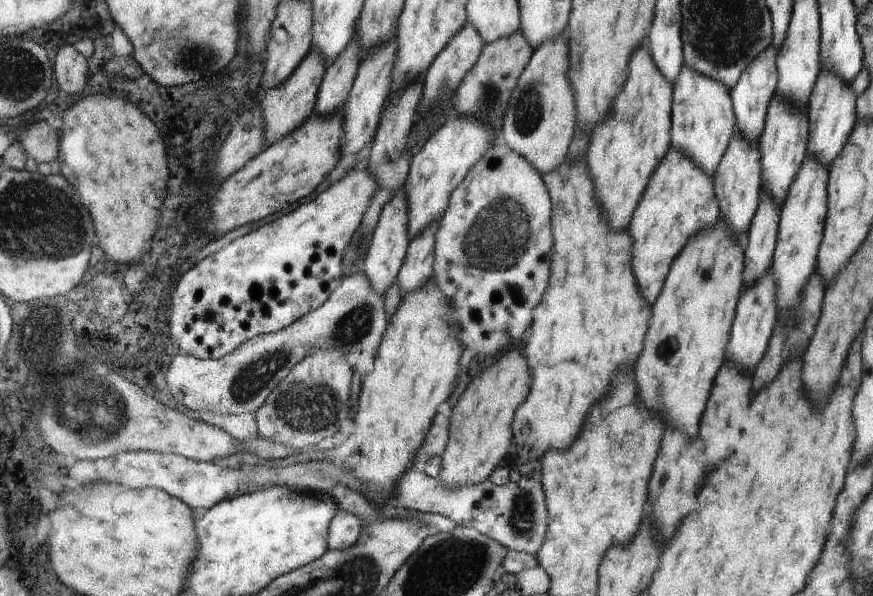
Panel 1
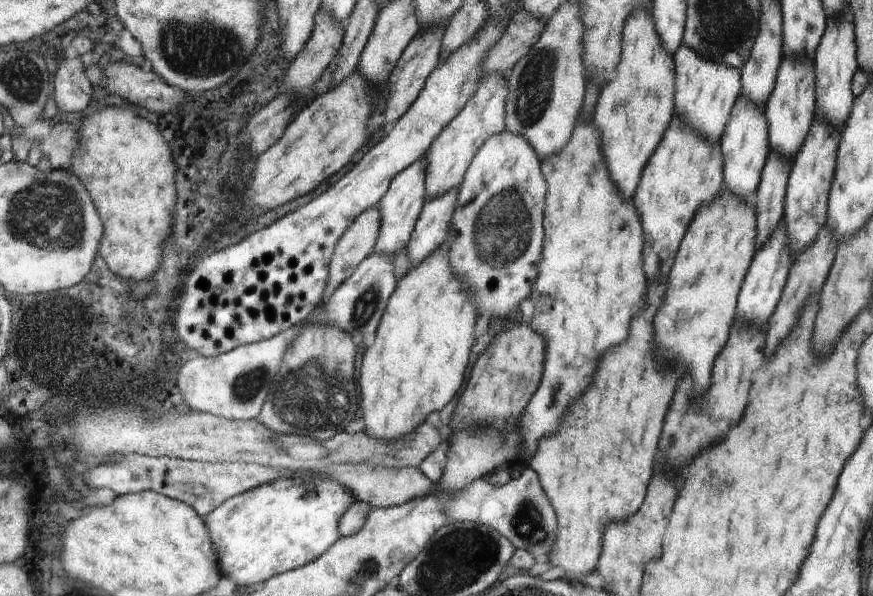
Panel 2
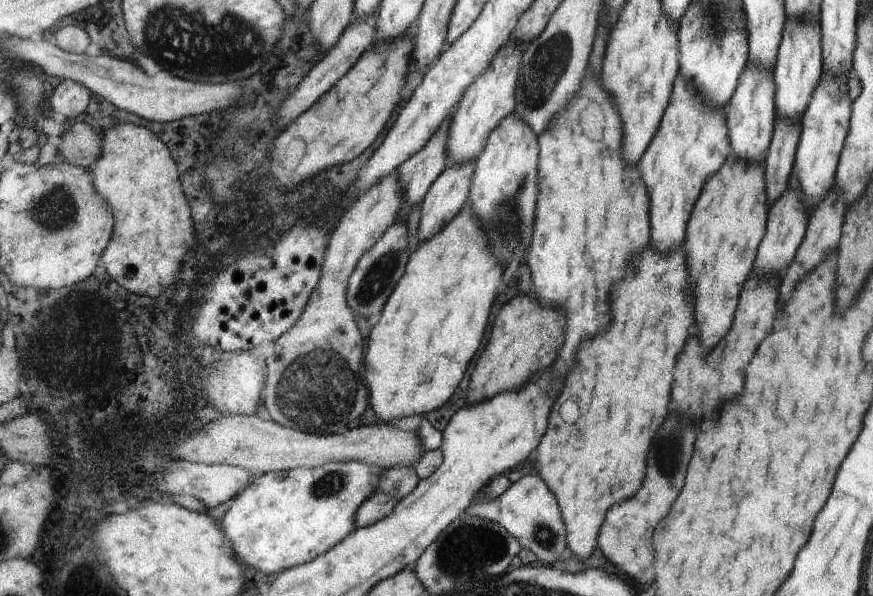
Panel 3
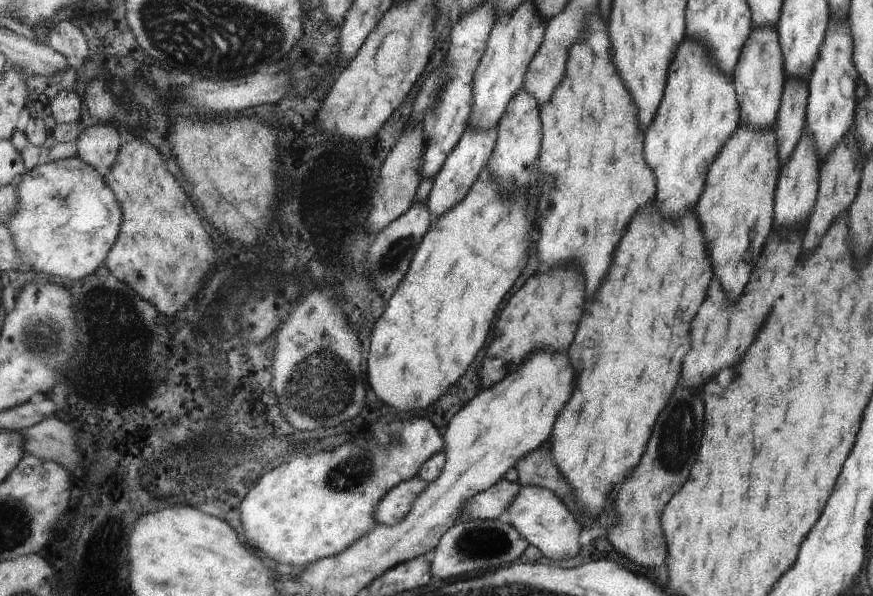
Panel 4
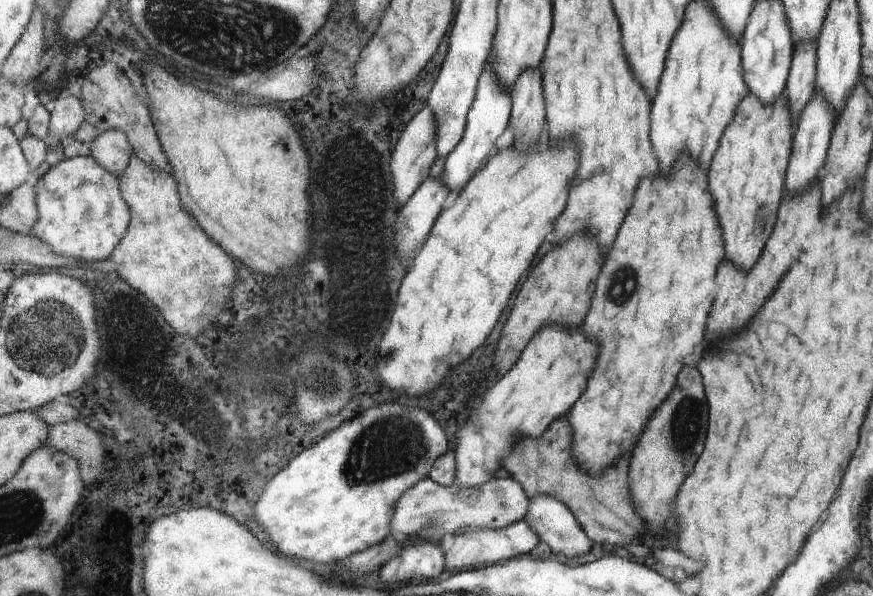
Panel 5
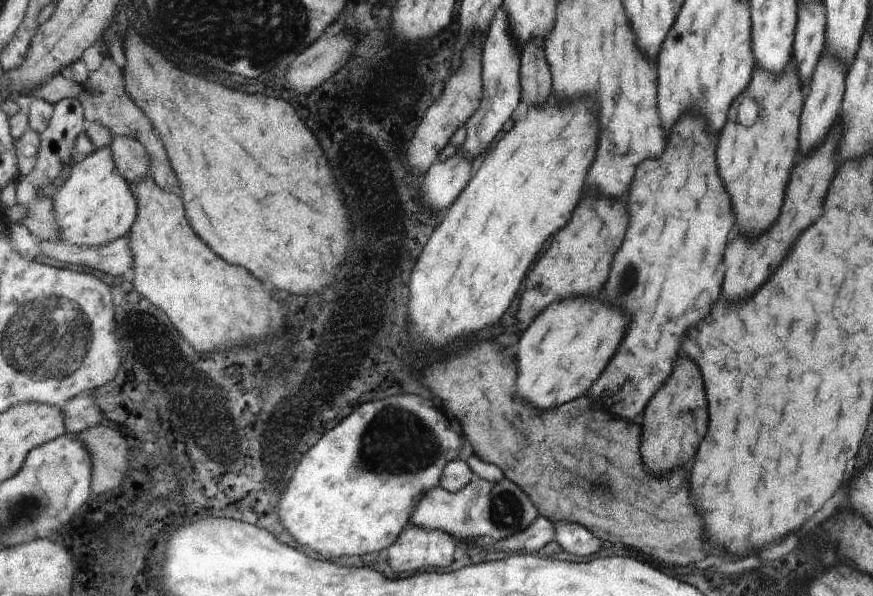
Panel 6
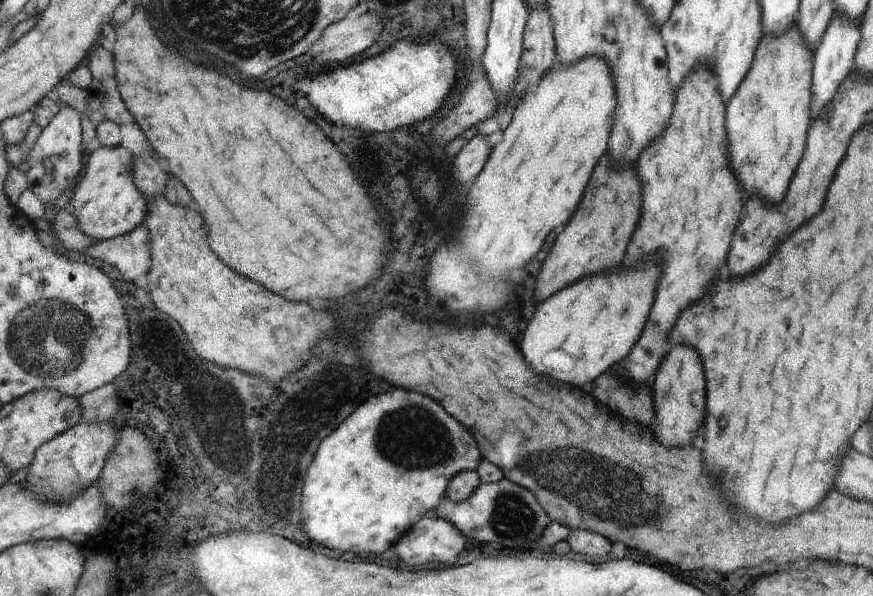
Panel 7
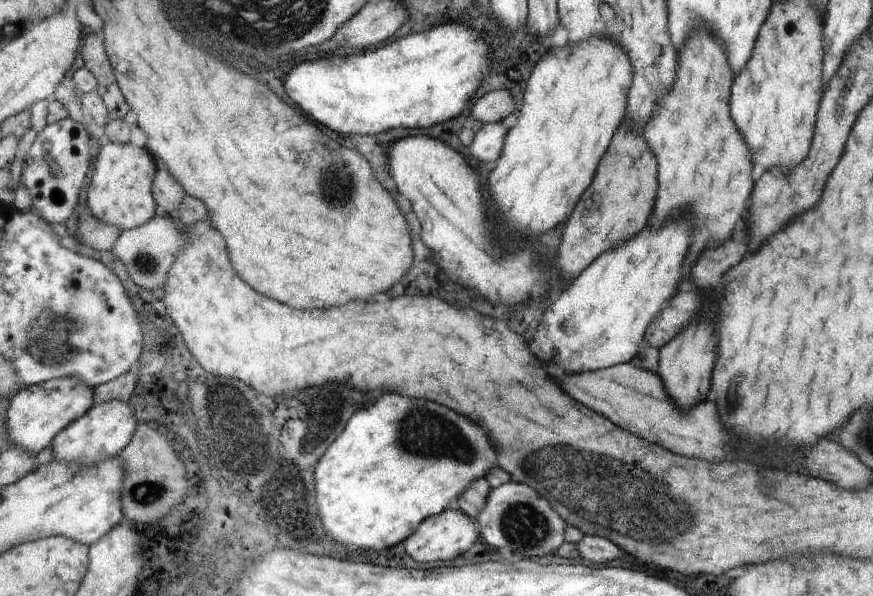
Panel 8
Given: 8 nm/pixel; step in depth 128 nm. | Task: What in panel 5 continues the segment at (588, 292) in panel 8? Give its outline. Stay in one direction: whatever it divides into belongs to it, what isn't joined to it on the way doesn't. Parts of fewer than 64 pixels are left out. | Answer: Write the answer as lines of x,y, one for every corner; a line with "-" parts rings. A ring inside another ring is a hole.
560,324
548,325
538,330
536,336
526,345
526,354
522,354
522,362
518,362
514,370
508,370
496,384
492,384
484,392
480,406
476,406
470,412
468,420
456,432
454,485
476,487
492,480
494,472
501,468
501,461
513,452
513,446
518,438
522,436
538,438
553,421
562,417
564,412
568,412
570,406
580,398
580,394
586,388
586,378
590,376
594,368
594,360
598,356
598,344
594,344
592,340
586,340
580,330
574,330
574,332
568,332
568,330
570,328

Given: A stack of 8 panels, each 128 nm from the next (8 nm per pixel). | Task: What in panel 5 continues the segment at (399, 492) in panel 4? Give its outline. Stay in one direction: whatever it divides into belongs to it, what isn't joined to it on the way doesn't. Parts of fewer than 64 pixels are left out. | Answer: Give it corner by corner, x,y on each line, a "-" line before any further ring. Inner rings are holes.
512,477
492,480
476,487
442,486
433,479
417,482
398,501
394,513
392,536
398,541
440,530
440,537
447,541
460,536
466,529
500,530
523,521
530,510
530,499
524,487

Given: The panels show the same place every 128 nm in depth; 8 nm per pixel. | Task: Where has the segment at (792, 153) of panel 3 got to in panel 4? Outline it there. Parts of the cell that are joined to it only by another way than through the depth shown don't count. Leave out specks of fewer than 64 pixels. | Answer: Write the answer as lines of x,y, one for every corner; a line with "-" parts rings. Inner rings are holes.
809,78
786,81
785,94
782,97
781,112
778,113
778,146
781,147
782,162
788,162
794,152
800,136
805,132
806,109

